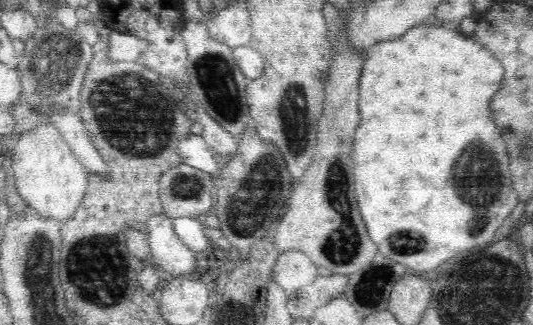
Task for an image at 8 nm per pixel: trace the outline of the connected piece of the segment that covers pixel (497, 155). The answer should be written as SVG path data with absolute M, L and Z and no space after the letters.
M432 21L421 22L409 28L403 36L393 40L383 40L372 46L365 59L359 87L359 114L361 122L353 133L352 163L354 164L354 193L359 212L371 240L377 245L378 252L385 258L406 266L409 272L429 276L433 268L441 264L441 258L465 252L479 244L489 244L495 238L495 230L507 220L511 210L517 206L517 193L512 187L509 176L509 156L501 140L499 130L493 124L489 100L501 88L503 65L484 46L473 44L470 36L460 33L455 26L436 26Z

